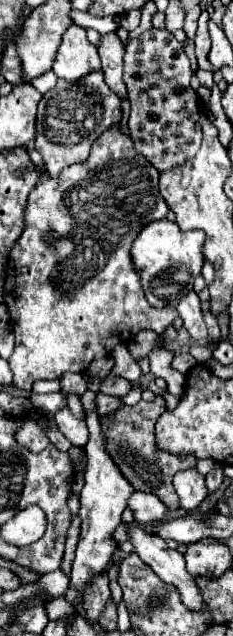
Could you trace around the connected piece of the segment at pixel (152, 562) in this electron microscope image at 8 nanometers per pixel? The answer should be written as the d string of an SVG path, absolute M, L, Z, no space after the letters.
M130 523L130 541L136 547L138 557L168 585L180 593L180 601L190 611L206 611L206 603L196 587L194 577L186 571L184 555L168 549L164 539L146 533L140 525Z

